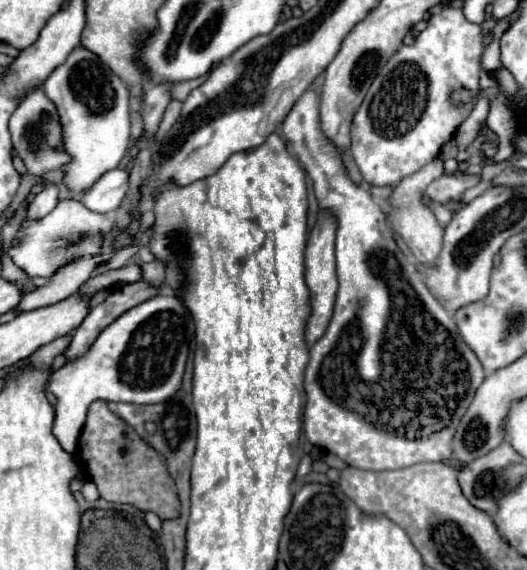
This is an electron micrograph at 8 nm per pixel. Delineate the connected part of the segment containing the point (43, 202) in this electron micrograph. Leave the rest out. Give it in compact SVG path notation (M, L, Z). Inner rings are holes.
M49 184L29 204L27 216L29 216L29 220L41 220L41 216L47 216L55 206L57 206L57 186L55 184Z

